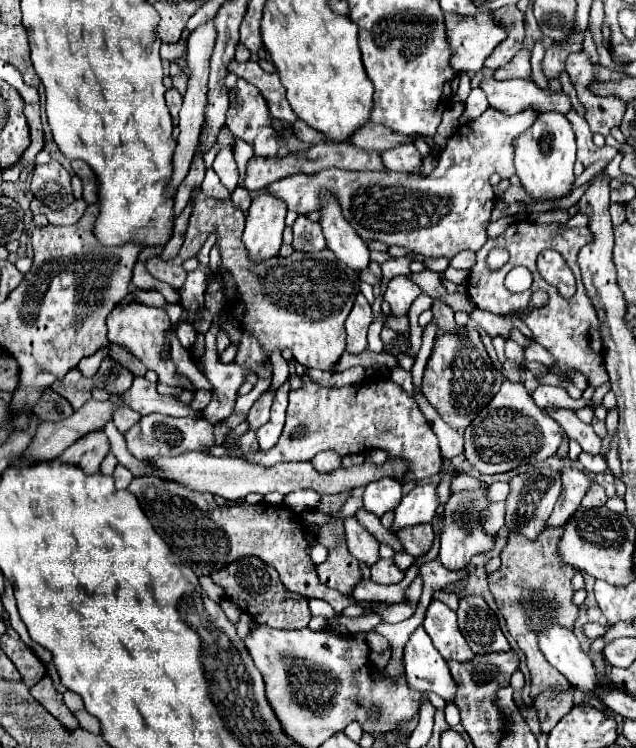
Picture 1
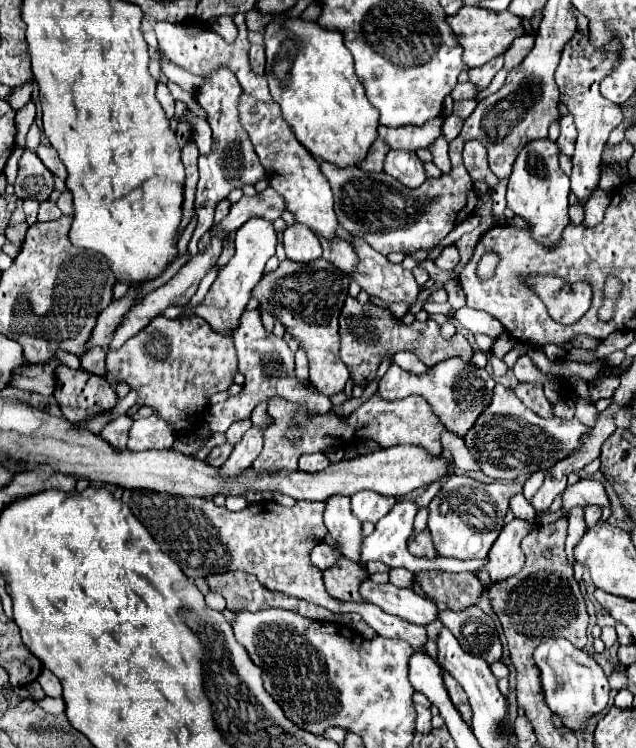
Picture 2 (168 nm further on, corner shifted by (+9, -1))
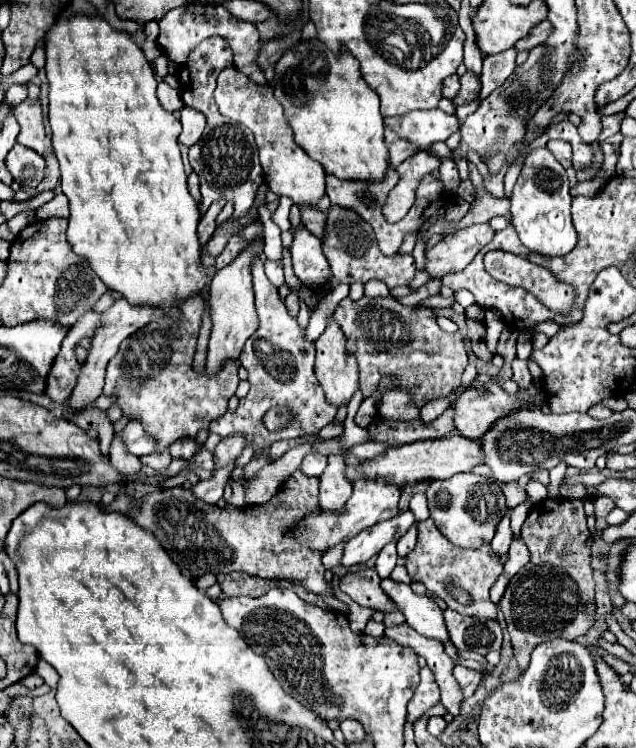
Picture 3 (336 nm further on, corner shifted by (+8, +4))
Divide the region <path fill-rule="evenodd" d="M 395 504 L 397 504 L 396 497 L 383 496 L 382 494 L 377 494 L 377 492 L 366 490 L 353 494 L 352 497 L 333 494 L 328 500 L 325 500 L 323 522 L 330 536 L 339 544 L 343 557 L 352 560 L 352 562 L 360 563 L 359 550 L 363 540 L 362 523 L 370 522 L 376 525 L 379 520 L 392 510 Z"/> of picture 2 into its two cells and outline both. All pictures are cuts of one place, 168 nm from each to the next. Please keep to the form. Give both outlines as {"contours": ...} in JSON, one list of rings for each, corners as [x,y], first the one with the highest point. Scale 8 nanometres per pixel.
{"contours":[[[[360,491],[351,497],[352,514],[363,522],[376,525],[397,504],[396,497],[383,496],[372,491]]],[[[333,494],[325,500],[323,522],[330,536],[339,544],[343,557],[360,563],[362,523],[352,514],[351,497]]]]}

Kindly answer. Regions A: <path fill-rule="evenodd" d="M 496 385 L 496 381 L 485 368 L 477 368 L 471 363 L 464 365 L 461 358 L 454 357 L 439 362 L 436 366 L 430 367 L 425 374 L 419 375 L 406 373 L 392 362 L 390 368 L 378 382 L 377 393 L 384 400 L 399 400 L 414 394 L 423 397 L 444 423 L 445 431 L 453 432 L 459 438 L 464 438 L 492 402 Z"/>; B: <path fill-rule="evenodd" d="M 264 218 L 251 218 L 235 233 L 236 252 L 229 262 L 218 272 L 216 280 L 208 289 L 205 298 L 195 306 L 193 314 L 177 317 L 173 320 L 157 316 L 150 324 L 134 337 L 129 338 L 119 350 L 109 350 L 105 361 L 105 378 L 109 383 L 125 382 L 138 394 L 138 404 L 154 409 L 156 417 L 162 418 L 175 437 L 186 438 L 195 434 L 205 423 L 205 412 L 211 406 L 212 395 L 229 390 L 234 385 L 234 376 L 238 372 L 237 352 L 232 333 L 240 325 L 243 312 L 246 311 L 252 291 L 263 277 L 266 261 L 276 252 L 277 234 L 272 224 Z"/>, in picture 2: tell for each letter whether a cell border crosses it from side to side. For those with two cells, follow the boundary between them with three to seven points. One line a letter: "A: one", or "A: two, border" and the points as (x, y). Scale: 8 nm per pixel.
A: one
B: two, border (193, 314), (199, 315), (217, 333), (230, 337)

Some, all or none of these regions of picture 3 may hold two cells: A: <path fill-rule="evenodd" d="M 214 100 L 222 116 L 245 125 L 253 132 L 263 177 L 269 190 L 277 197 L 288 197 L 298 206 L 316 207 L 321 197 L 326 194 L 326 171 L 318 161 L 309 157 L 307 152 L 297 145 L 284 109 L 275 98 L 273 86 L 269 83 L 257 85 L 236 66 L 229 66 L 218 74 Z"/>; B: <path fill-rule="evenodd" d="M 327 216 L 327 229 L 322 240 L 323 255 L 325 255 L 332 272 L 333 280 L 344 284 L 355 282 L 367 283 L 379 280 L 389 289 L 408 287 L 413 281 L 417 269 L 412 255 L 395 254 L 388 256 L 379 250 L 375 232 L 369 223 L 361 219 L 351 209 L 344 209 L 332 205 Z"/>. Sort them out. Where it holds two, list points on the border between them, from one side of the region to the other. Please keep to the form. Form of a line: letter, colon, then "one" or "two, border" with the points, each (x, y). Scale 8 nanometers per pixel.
A: one
B: one

